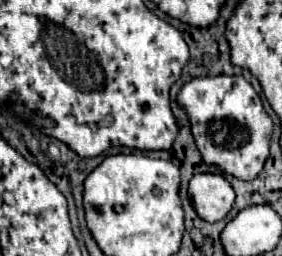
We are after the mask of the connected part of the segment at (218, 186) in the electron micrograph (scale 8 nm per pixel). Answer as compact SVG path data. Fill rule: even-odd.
M195 174L189 182L189 196L205 222L223 220L235 202L235 192L221 174Z

